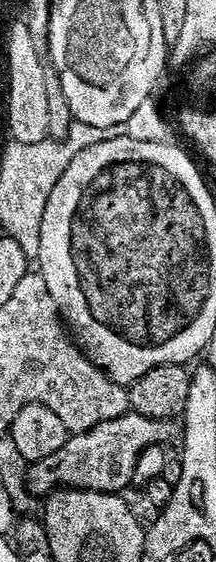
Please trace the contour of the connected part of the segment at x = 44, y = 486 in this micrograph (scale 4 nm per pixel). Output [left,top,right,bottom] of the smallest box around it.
[29,413,150,497]

